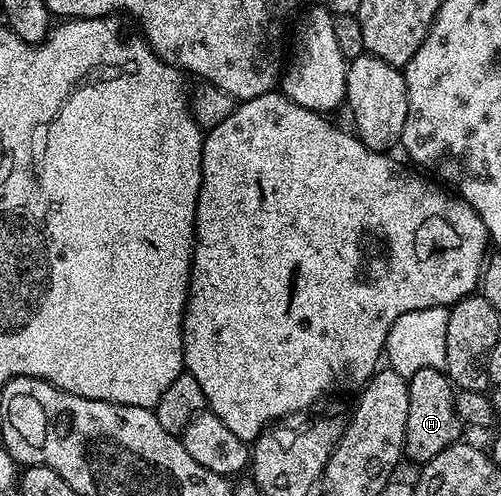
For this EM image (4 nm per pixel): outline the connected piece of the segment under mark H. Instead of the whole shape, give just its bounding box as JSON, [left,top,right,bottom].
[403,369,465,466]

